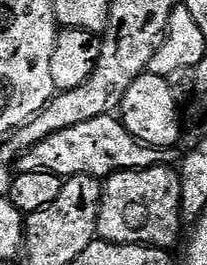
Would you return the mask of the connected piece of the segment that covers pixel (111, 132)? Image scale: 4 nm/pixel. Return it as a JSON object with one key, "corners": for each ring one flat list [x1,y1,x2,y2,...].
{"corners":[[112,115,89,119,89,123,77,123,77,127,65,127,65,131,57,131,57,135,49,135,49,139,41,139,37,147,33,147,19,158,17,169,21,173,49,171,64,179,77,175,93,175,106,179,112,173,148,169,154,165,174,166,180,160,179,151,175,147,158,149,141,143,136,137,129,135,129,131,118,116]]}

